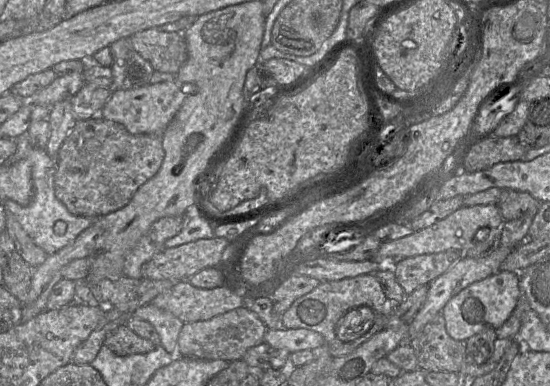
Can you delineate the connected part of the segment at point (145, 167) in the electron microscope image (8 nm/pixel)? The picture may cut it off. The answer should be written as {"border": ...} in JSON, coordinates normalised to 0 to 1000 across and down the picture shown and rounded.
{"border":[[[182,301],[140,311],[105,391],[100,505],[127,552],[180,565],[231,531],[251,487],[289,443],[296,412],[293,347],[238,347],[224,324]]]}

